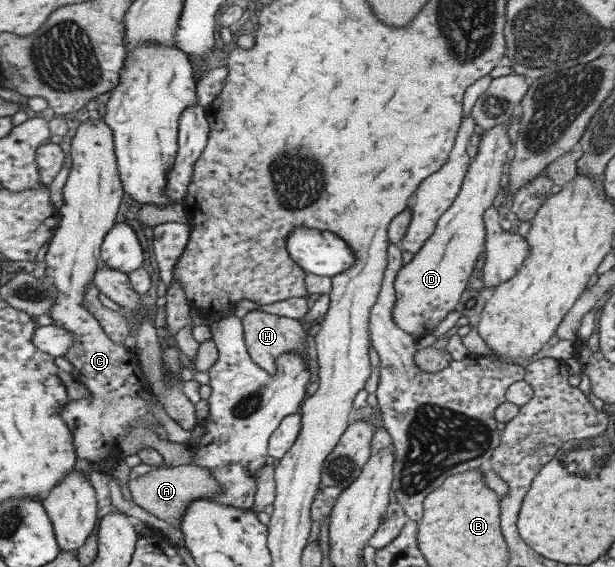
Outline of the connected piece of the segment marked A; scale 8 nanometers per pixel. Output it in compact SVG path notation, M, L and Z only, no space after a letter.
M181 465L162 469L153 469L128 482L133 503L155 515L167 524L180 529L183 509L195 499L217 495L222 490L220 482L208 468L197 465Z

